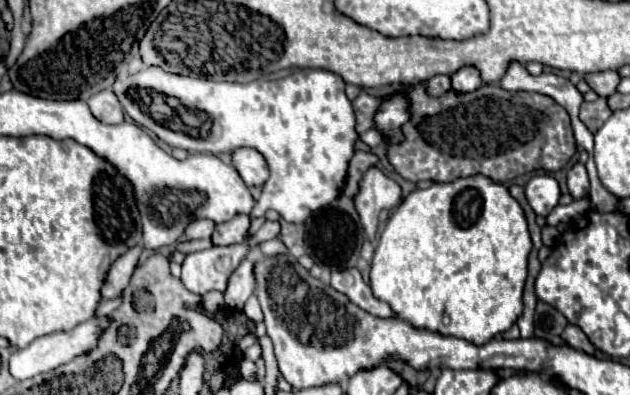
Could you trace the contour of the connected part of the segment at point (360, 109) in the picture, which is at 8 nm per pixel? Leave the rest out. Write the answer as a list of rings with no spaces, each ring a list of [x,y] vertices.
[[[362,91],[354,101],[352,101],[352,107],[354,107],[354,115],[356,115],[356,131],[358,133],[364,133],[372,127],[372,119],[374,119],[374,111],[376,107],[380,105],[380,99],[378,97],[372,97],[368,95],[366,91]]]

